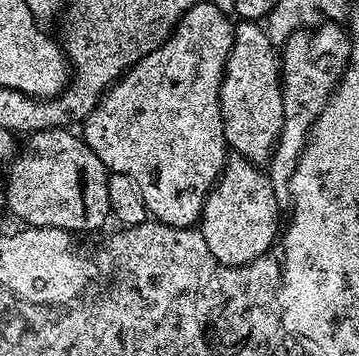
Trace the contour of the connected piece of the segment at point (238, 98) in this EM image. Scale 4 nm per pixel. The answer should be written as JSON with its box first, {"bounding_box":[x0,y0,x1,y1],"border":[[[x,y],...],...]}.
{"bounding_box":[219,21,283,165],"border":[[[241,21],[234,26],[233,48],[221,79],[219,101],[226,144],[232,150],[234,147],[240,158],[258,165],[268,164],[283,129],[283,97],[279,51],[260,22]]]}

